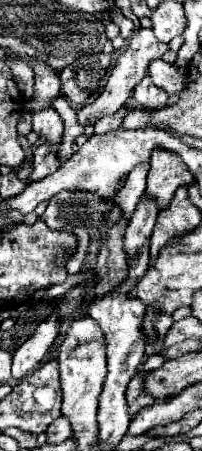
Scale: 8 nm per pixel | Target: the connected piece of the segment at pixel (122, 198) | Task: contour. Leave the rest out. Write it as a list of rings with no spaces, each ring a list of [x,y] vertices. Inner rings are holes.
[[[134,168],[134,172],[130,172],[130,180],[126,182],[126,188],[122,188],[122,192],[114,196],[114,202],[118,202],[126,222],[130,222],[138,202],[142,200],[142,194],[146,188],[144,180],[146,180],[146,168]]]

